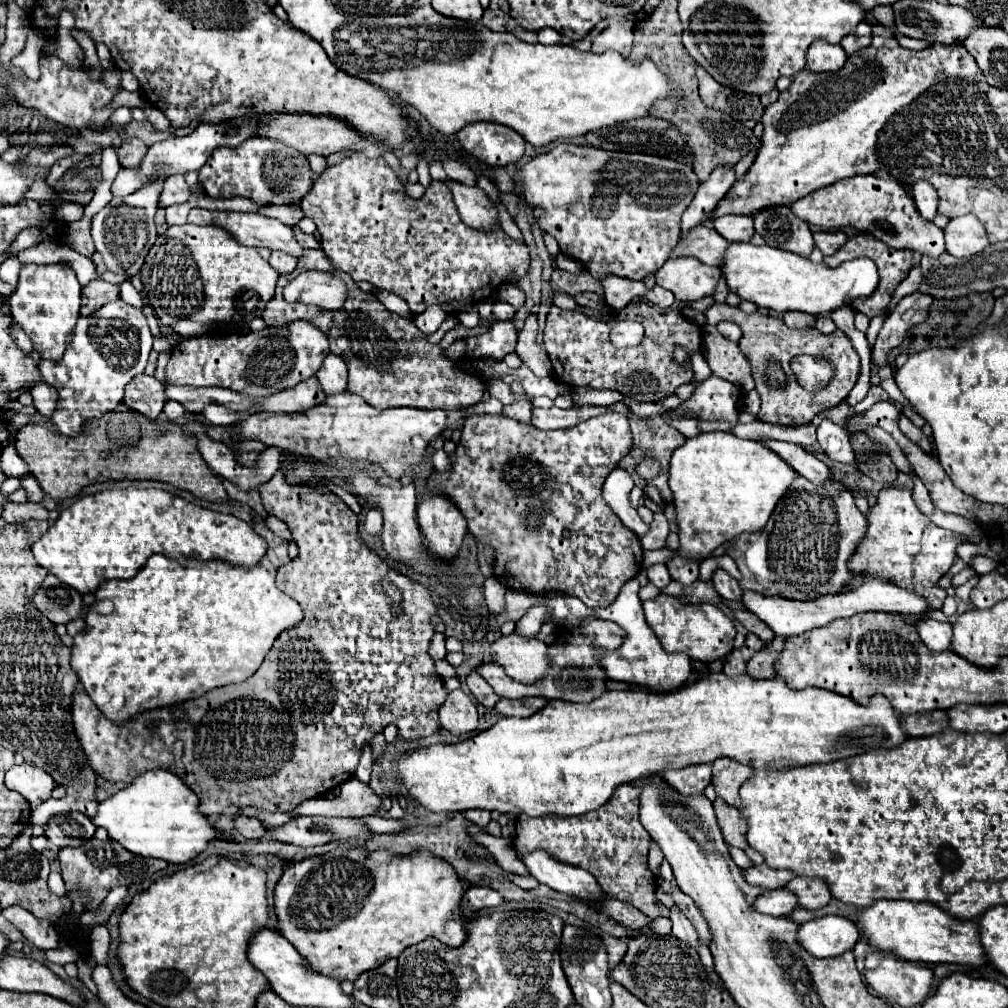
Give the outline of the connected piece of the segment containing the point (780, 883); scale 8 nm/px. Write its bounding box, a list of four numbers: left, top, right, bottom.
[745,864,795,890]

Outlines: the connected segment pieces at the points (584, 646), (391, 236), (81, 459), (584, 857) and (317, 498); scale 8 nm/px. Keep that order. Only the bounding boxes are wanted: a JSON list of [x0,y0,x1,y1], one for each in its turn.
[[479,618,625,702],[301,152,529,314],[15,410,227,502],[513,784,661,918],[73,470,449,816]]

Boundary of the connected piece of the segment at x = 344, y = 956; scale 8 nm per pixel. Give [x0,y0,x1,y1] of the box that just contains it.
[275,848,467,982]

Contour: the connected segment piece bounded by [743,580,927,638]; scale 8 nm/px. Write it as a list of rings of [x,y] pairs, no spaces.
[[[867,580],[849,592],[841,592],[841,594],[833,594],[833,596],[819,596],[819,600],[815,598],[809,602],[797,602],[797,600],[787,600],[787,598],[769,598],[769,596],[761,596],[755,592],[745,592],[743,604],[749,612],[753,612],[757,618],[761,618],[777,636],[783,636],[783,638],[799,636],[807,630],[825,626],[831,620],[849,618],[857,612],[895,612],[895,614],[921,616],[927,610],[927,602],[921,596],[915,596],[915,592],[907,592],[905,588],[899,588],[885,580]]]

